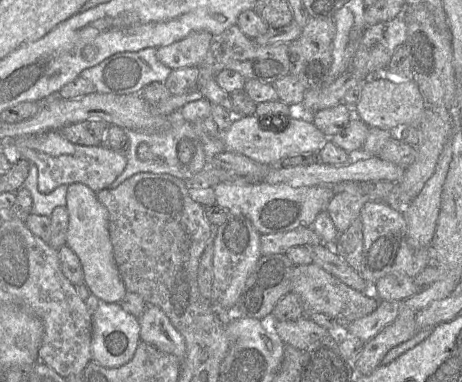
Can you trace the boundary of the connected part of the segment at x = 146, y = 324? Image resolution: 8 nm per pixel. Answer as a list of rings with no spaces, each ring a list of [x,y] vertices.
[[[147,305],[138,320],[140,340],[176,356],[182,365],[186,354],[185,341],[166,314],[157,306]]]

